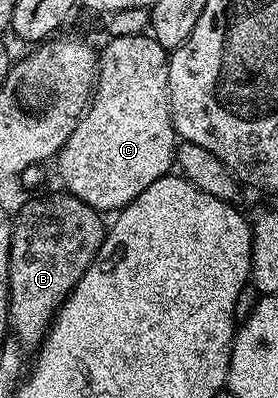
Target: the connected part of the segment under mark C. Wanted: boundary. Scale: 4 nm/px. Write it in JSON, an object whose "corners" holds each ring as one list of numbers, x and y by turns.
{"corners":[[149,33,110,38,98,56,98,84,86,113,76,124,72,136,56,155,58,174,65,189,84,204,99,212,123,210,148,184,171,173,176,162,176,135,170,115,170,85,168,52]]}

